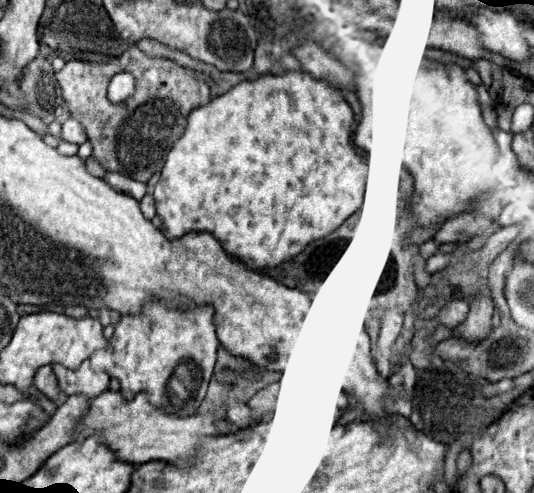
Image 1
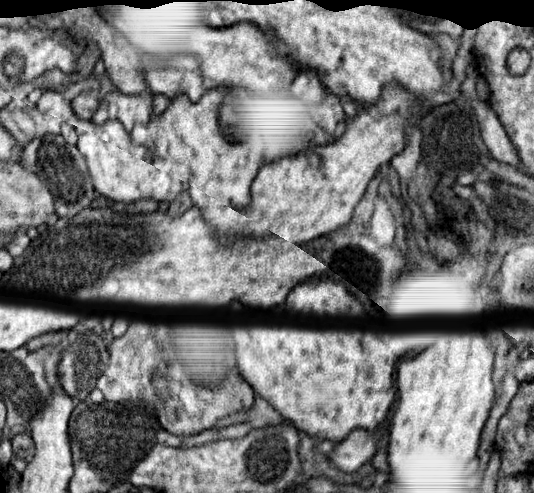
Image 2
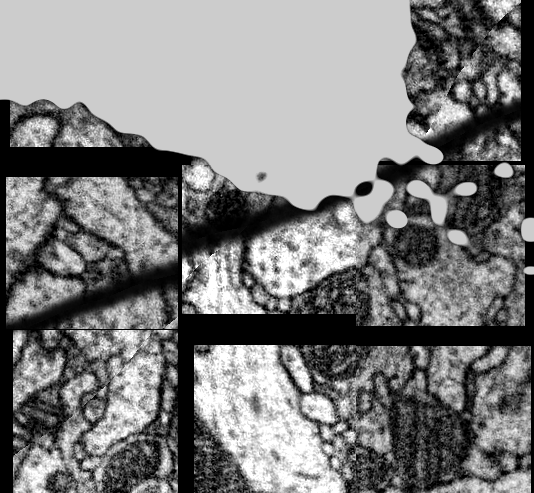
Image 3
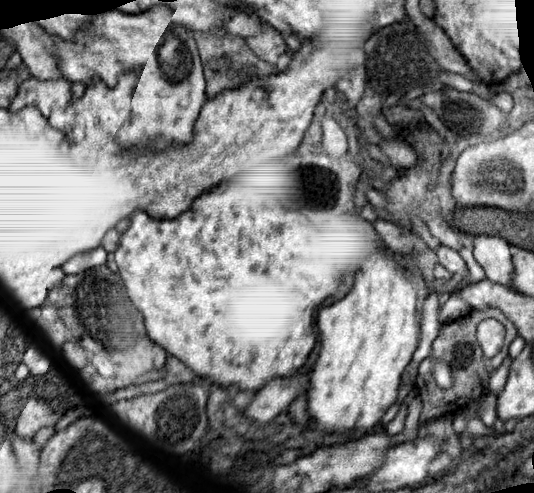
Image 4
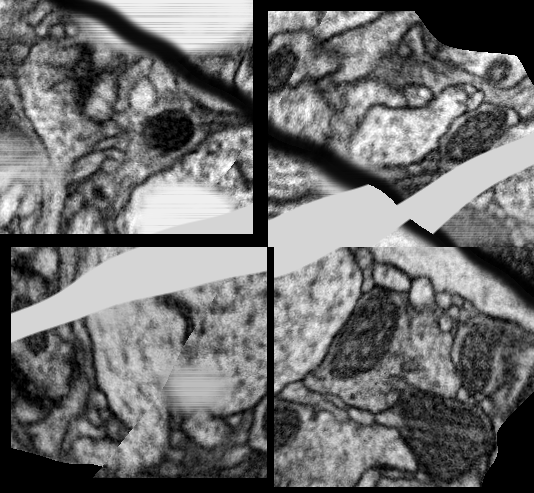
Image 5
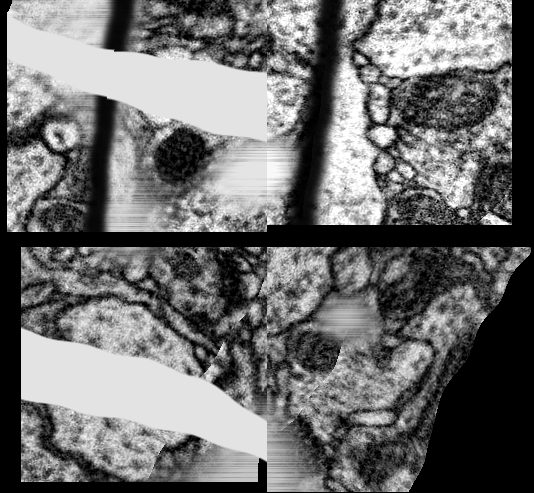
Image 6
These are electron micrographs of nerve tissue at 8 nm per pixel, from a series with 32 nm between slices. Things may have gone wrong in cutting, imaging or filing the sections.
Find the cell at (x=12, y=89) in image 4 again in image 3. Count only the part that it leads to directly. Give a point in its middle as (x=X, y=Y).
(x=94, y=409)

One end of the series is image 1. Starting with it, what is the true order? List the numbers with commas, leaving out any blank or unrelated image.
1, 4, 2, 6, 5, 3

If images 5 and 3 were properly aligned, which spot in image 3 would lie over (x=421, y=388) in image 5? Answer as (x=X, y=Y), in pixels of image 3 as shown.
(x=385, y=414)

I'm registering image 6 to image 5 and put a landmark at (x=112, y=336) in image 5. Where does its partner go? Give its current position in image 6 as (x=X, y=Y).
(x=141, y=336)

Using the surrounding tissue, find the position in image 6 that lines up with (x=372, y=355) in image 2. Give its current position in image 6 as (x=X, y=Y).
(x=27, y=465)

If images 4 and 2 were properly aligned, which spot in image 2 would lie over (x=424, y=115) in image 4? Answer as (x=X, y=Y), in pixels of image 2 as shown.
(x=473, y=206)

